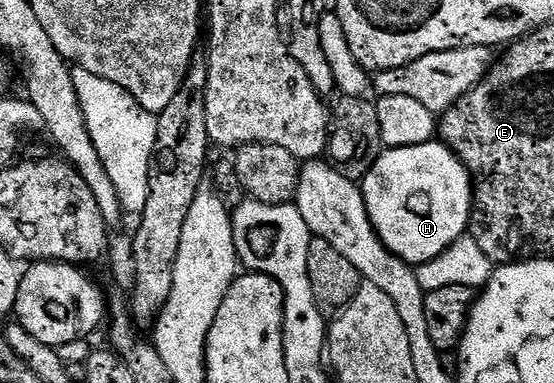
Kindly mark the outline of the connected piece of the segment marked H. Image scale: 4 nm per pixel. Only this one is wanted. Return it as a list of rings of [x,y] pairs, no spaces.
[[[442,141],[384,150],[361,181],[361,190],[379,240],[412,265],[433,261],[433,257],[445,253],[471,222],[471,175]]]

